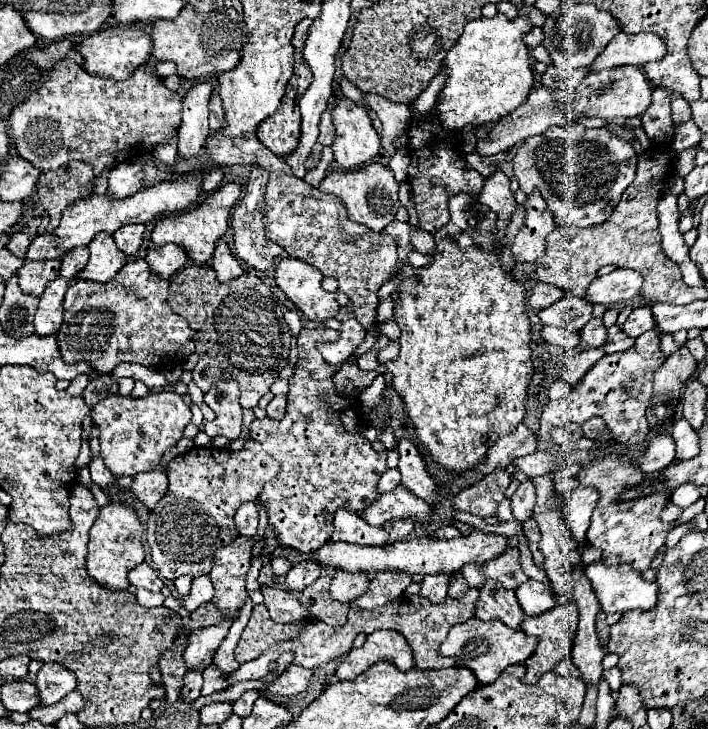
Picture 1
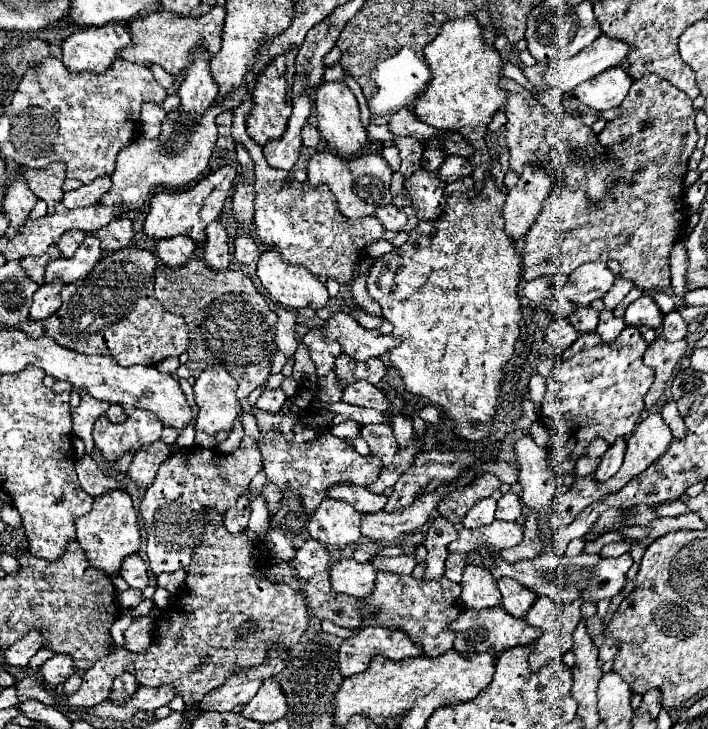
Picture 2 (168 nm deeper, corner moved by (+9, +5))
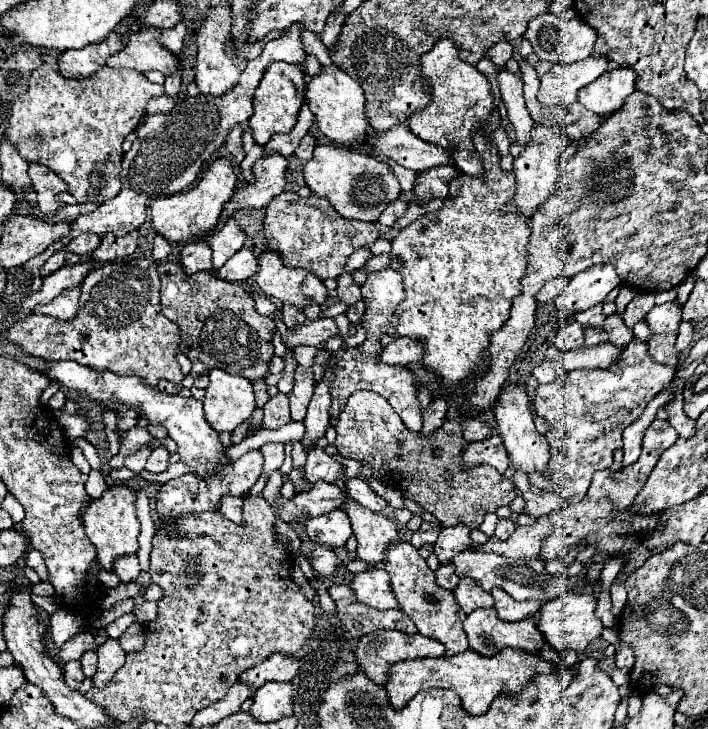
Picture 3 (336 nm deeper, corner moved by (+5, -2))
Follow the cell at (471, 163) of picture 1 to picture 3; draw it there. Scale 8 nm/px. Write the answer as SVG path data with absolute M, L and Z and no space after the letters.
M438 165L428 171L418 173L416 183L414 183L414 191L412 191L416 195L416 201L420 205L430 203L432 199L442 201L448 195L448 183L456 175L458 175L458 171L452 165Z

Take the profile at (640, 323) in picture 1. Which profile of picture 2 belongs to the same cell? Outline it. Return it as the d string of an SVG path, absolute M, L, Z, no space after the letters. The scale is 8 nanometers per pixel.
M644 294L626 308L624 320L626 320L628 326L636 326L636 328L648 326L648 328L658 330L664 316L660 316L660 310L656 308L656 302L652 300L652 296Z

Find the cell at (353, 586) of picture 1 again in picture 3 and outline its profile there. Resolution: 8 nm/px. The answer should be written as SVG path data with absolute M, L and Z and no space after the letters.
M374 567L374 569L354 575L352 589L354 589L358 601L368 607L374 607L380 611L400 609L400 603L396 601L394 593L392 593L388 573L382 567Z

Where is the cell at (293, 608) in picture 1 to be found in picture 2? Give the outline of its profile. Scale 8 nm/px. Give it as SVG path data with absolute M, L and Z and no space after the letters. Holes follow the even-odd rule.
M210 512L210 520L206 524L206 536L204 542L198 546L198 550L192 556L192 564L188 566L188 576L184 580L184 592L172 598L172 604L166 608L166 614L162 618L162 624L156 628L156 634L152 638L152 646L144 654L132 654L128 650L114 650L110 656L102 658L96 662L82 680L82 686L78 688L76 694L66 698L66 708L68 710L82 710L82 708L94 708L96 704L104 702L112 690L112 680L126 670L128 662L136 664L136 680L142 686L158 686L158 684L172 684L178 694L184 698L186 704L198 702L206 692L218 688L224 684L228 676L232 676L238 670L250 670L256 668L264 662L266 650L270 644L280 642L292 648L302 634L306 632L308 626L308 608L304 602L302 592L290 588L288 584L274 584L266 577L267 560L262 559L262 567L259 559L252 560L256 543L249 540L244 532L240 534L230 534L220 516L216 512ZM244 622L254 622L258 628L256 632L248 634L246 638L238 640L238 630L242 628Z

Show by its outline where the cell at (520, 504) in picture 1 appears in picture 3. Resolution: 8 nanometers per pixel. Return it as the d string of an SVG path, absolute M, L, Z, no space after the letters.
M500 519L500 521L498 521L498 527L496 527L496 531L494 531L494 537L500 539L500 541L506 541L506 539L512 535L514 529L516 529L516 525L514 525L512 519Z

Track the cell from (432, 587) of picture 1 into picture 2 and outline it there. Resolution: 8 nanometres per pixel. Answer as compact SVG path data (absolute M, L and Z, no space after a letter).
M438 516L426 534L426 542L424 548L428 550L428 558L426 558L426 572L424 572L424 580L436 580L444 574L444 560L448 556L446 546L450 542L454 542L458 538L458 532L454 528L452 522L448 522L446 518Z

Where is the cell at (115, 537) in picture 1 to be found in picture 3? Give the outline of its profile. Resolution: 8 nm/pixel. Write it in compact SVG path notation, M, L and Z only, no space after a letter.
M112 485L100 499L94 499L84 513L84 529L90 543L96 547L96 559L106 571L112 571L112 563L120 555L132 555L138 551L140 521L136 517L136 491L126 485Z

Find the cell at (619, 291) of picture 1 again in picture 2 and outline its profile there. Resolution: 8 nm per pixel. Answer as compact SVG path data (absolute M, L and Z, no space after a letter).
M588 262L570 274L568 282L558 290L558 294L576 306L590 306L594 300L604 298L604 294L614 286L616 278L620 276L612 274L604 262Z

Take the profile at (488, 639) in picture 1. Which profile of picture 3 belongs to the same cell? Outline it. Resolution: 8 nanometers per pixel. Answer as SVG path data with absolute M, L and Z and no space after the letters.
M494 609L472 611L464 621L464 631L468 635L470 649L484 657L492 657L504 647L538 653L544 645L544 635L536 629L532 617L506 623L496 617Z

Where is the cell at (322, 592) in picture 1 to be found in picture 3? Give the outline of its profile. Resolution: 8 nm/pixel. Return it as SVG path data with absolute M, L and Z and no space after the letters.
M332 585L328 593L336 603L338 617L348 627L352 637L362 637L378 629L398 629L408 635L418 633L416 625L408 619L408 615L404 615L404 611L378 611L364 603L358 603L354 591L348 585Z

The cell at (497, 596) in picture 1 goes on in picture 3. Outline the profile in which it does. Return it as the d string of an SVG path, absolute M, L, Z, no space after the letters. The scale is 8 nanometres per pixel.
M460 579L458 587L452 591L454 597L456 597L456 603L466 611L466 613L472 613L474 609L478 607L492 607L492 595L482 591L482 587L478 583L472 583L470 579Z

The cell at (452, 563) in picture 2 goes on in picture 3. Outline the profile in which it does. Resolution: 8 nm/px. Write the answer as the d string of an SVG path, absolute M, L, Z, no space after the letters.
M448 563L448 565L440 565L436 571L434 571L434 575L436 575L436 583L442 587L442 589L448 589L448 591L452 591L456 585L458 585L458 581L460 581L460 577L454 573L454 569L456 567L452 567L452 563Z

